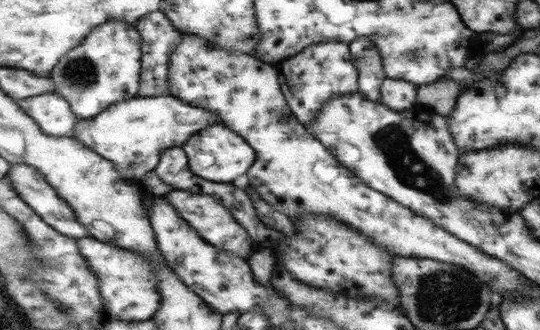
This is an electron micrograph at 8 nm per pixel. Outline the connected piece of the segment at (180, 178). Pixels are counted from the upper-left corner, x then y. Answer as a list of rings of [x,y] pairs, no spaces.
[[[172,147],[161,153],[159,165],[154,169],[165,183],[193,193],[211,193],[211,183],[197,177],[189,169],[189,157],[181,147]]]

